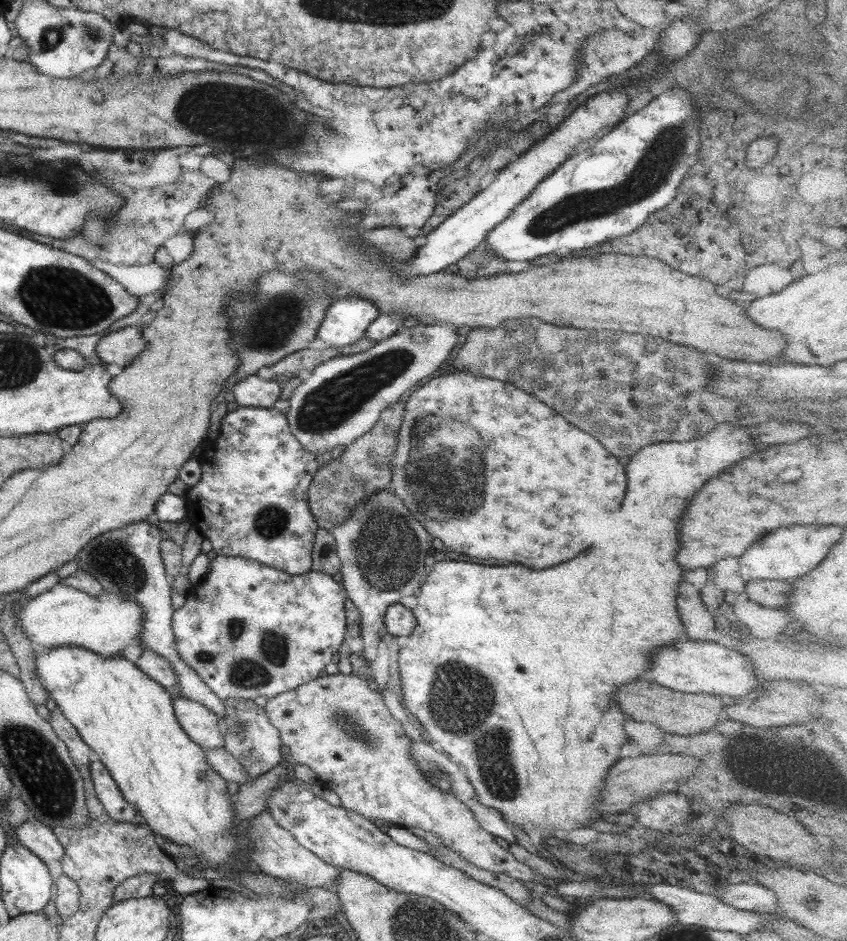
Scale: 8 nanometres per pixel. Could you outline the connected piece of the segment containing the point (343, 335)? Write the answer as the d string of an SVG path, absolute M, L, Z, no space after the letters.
M356 296L337 298L325 309L315 336L327 348L355 344L378 314L378 308L368 300Z

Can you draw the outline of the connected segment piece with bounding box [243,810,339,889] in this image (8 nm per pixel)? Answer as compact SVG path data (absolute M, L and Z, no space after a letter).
M267 810L260 812L251 819L253 819L253 822L249 827L243 828L243 834L247 834L247 838L251 840L251 846L253 846L253 849L249 852L249 860L255 866L259 866L261 873L282 881L303 884L308 889L312 887L327 889L328 886L335 884L339 870L325 864L312 852L303 848L289 832L283 830L273 820Z

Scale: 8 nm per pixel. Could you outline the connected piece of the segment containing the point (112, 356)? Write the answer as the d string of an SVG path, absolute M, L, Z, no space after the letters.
M129 325L106 334L96 342L96 355L103 365L116 364L124 368L146 345L140 332L134 325Z

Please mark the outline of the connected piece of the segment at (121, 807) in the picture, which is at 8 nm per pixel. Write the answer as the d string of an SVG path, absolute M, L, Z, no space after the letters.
M91 751L87 758L89 761L88 773L92 780L96 799L113 820L128 825L137 816L134 806L123 800L117 785L99 760L99 755Z

